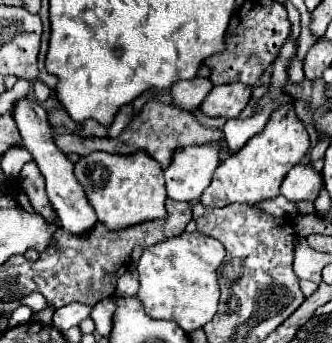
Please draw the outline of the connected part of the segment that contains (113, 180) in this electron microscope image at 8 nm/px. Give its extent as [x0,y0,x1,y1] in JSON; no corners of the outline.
[75,152,167,230]

